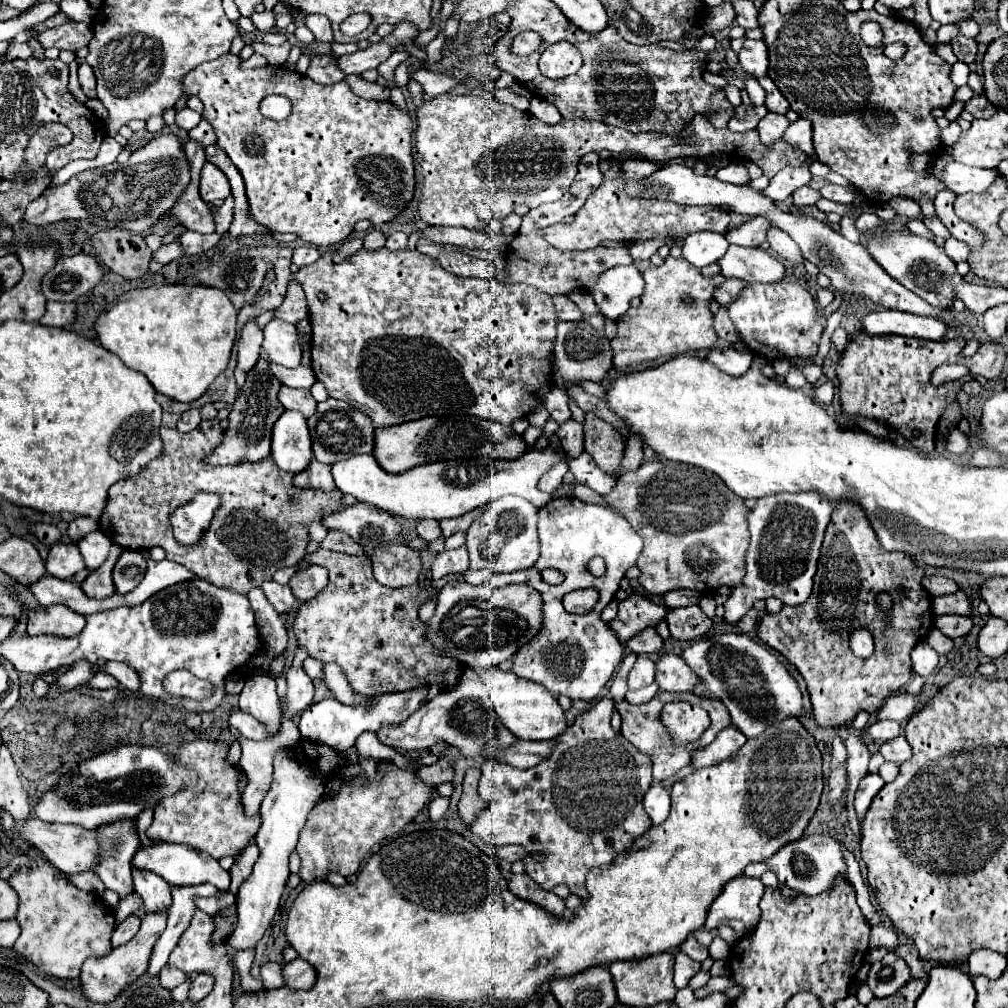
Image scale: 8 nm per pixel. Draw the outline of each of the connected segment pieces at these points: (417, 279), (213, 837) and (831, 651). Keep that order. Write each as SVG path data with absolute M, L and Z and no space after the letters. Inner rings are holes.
M386 247L382 249L360 249L354 255L346 257L340 263L332 263L334 251L322 253L318 261L314 261L308 267L300 267L298 273L294 273L294 279L300 283L300 287L306 293L308 309L310 309L310 325L312 325L312 371L318 381L324 383L326 391L334 399L342 399L350 403L354 409L362 411L372 419L374 429L384 429L408 421L416 421L428 415L452 415L452 413L464 413L464 415L476 415L484 419L492 419L498 423L510 425L518 417L526 417L552 387L552 375L550 375L550 355L554 349L554 335L556 335L556 315L552 297L530 287L524 283L500 283L496 279L468 279L458 277L452 273L446 273L438 263L434 263L428 255L422 255L418 251L390 251ZM318 291L324 291L328 295L326 301L320 301L316 297Z
M192 741L182 743L172 755L178 765L196 773L196 783L182 787L174 795L164 797L154 809L154 821L146 829L148 839L164 843L182 843L212 855L214 859L236 857L248 845L262 825L260 815L246 815L242 795L238 793L238 779L242 775L238 765L228 763L228 745L222 741Z
M838 501L830 527L826 529L812 595L802 605L784 605L778 613L766 613L758 623L758 637L780 651L806 679L818 725L846 725L862 709L876 713L892 693L908 683L912 675L910 651L934 627L930 597L926 597L922 585L924 577L926 571L914 557L890 553L880 545L858 503ZM900 585L908 587L906 597L900 597ZM882 591L894 599L890 619L888 611L878 607L878 597L872 597ZM858 627L868 629L874 637L876 649L868 659L858 659L848 647L848 635Z

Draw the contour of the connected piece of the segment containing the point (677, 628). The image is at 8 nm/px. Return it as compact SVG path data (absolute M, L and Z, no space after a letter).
M698 605L670 609L670 615L666 615L666 623L670 627L670 635L678 641L700 639L714 625Z

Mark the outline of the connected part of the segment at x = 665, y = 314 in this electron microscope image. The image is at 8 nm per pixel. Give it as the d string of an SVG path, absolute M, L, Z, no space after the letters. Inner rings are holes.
M666 257L662 267L650 267L642 273L646 287L644 293L640 297L640 305L638 307L630 307L628 313L624 313L616 325L618 325L618 333L612 339L612 351L614 351L614 367L616 369L626 369L638 363L646 363L646 361L656 361L660 357L676 357L676 355L684 355L690 351L708 351L716 345L718 337L712 329L712 313L708 309L710 301L712 301L712 291L714 287L718 287L718 283L722 283L722 275L716 277L704 277L700 273L698 267L692 267L684 257ZM684 297L688 297L692 303L686 303Z

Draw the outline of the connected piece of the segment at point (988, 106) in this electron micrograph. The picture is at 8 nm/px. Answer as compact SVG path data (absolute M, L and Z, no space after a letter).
M976 95L966 103L966 111L972 113L976 119L980 119L980 117L992 117L998 109L984 95Z

